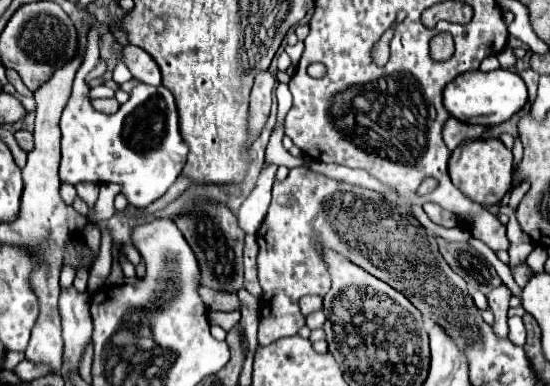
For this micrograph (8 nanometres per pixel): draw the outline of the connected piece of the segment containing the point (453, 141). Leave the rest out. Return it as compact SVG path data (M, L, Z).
M449 117L443 127L443 139L445 139L449 151L453 151L463 141L479 139L485 131L487 131L487 127L483 127L483 125L467 125L455 117Z

